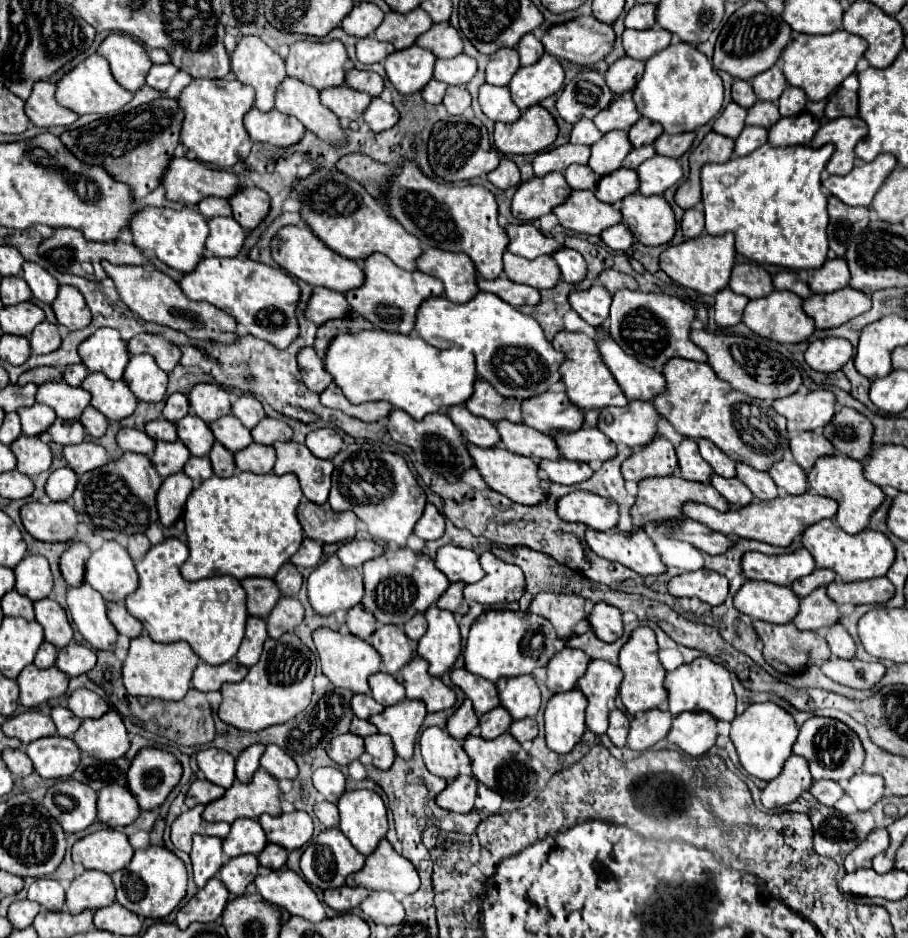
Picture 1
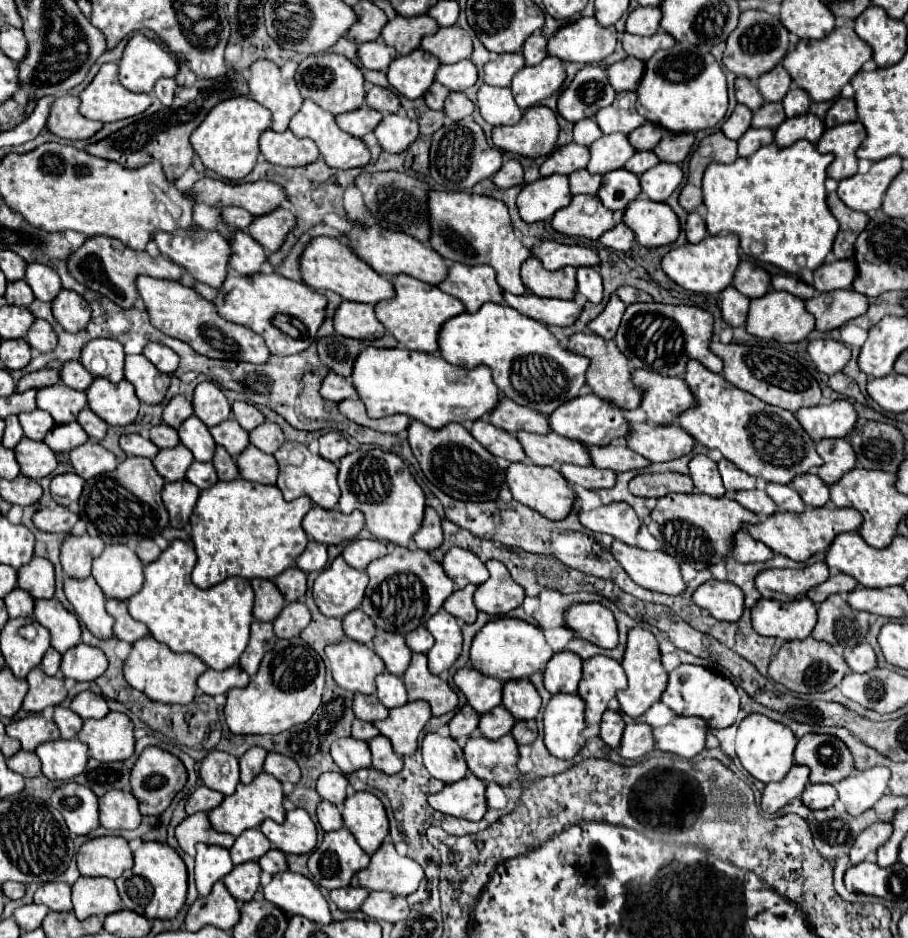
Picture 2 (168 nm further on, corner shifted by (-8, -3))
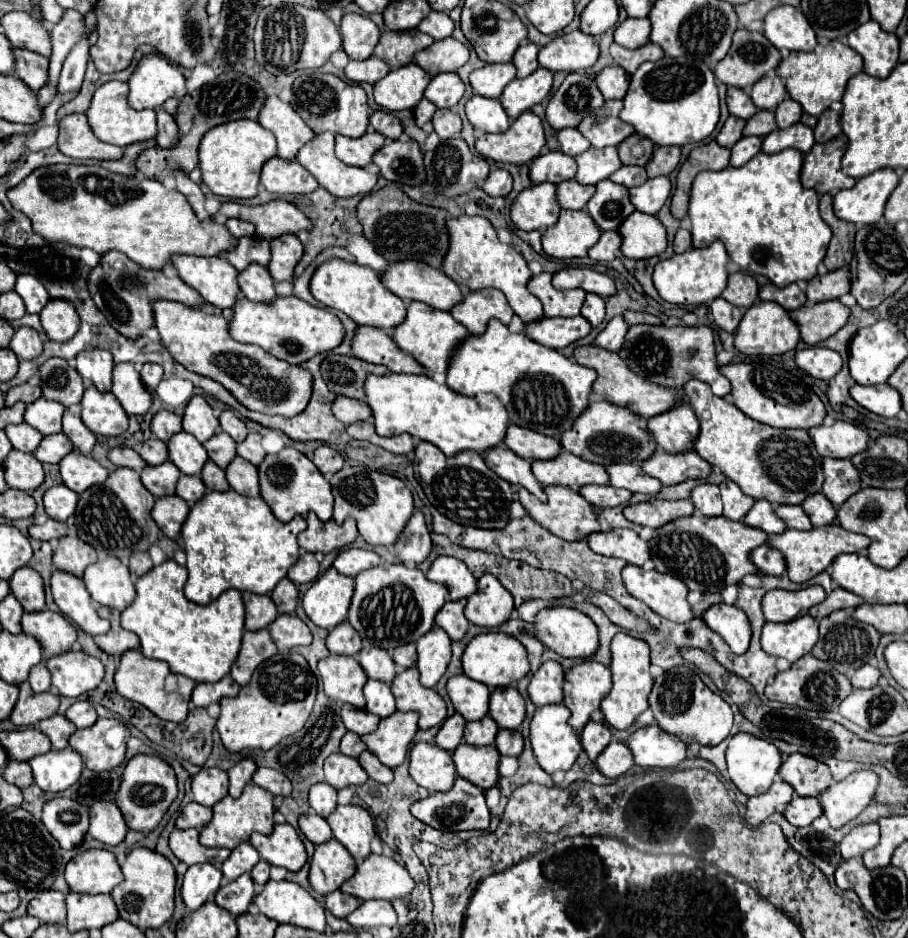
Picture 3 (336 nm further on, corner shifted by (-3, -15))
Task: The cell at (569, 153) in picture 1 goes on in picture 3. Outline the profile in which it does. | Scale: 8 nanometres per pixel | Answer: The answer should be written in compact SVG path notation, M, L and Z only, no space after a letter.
M560 151L544 153L530 161L530 181L534 185L540 183L562 183L566 179L574 179L576 175L576 161L570 155L564 155Z

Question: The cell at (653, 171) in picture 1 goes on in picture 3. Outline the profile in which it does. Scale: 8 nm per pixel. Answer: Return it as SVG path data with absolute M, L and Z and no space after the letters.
M654 177L654 179L648 179L644 185L632 187L630 201L634 203L634 207L638 211L656 215L662 209L662 205L666 203L670 189L672 189L672 183L668 177Z

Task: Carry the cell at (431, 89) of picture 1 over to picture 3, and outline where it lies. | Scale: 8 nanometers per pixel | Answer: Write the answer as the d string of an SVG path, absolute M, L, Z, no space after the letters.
M422 99L422 101L414 107L414 119L416 119L416 125L422 127L424 123L428 123L428 121L432 119L434 113L436 113L434 103L430 103L428 99Z

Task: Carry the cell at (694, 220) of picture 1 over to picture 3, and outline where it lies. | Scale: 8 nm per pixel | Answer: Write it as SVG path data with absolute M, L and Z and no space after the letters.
M678 229L678 233L676 233L676 237L674 237L674 251L676 253L684 253L684 251L688 251L692 247L692 235L690 235L690 231L688 229Z

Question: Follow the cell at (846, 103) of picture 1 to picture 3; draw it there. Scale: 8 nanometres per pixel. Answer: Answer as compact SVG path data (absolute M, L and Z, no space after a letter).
M824 111L818 117L818 125L814 127L814 135L816 135L816 143L826 143L828 139L834 139L836 135L842 133L840 127L840 113L838 111Z

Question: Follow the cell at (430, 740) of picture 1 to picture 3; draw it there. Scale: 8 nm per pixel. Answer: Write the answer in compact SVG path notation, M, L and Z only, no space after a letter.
M416 743L410 749L410 775L430 793L446 793L456 781L452 755L434 743Z

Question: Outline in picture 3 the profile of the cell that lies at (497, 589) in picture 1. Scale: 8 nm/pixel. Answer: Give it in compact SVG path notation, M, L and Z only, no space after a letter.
M484 573L478 579L478 591L468 599L466 617L480 627L498 627L510 619L514 611L512 595L494 577Z

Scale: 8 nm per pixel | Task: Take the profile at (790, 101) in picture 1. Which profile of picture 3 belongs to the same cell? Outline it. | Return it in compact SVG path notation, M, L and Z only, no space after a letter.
M784 99L778 107L776 107L776 123L780 129L786 129L786 127L792 127L794 123L800 121L802 117L802 107L800 103L792 101L792 99Z

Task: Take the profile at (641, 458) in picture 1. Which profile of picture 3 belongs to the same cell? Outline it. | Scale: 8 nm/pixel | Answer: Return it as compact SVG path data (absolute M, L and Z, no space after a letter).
M648 499L642 503L632 503L624 507L624 517L632 523L648 525L652 529L694 513L694 505L690 499L676 499L676 501L662 501L662 499Z

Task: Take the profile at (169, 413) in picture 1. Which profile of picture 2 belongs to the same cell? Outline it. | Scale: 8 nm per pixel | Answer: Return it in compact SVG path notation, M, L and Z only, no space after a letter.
M175 395L167 407L163 409L163 423L167 423L169 427L179 427L187 417L193 415L191 409L191 401L187 401L183 395Z

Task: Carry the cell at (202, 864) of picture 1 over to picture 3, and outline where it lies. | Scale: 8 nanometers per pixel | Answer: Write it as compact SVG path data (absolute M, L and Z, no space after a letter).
M210 863L192 865L184 875L182 899L190 911L196 911L202 903L214 897L222 883L222 871Z

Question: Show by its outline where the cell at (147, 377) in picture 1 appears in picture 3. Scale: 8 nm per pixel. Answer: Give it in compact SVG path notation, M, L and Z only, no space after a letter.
M120 363L112 373L112 393L128 415L144 415L152 405L152 393L144 387L140 373L132 363Z

